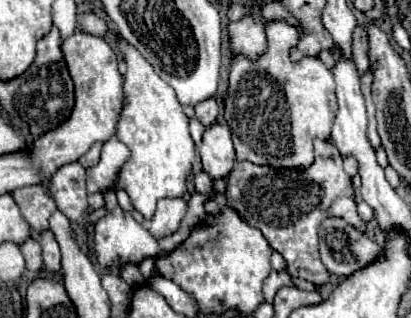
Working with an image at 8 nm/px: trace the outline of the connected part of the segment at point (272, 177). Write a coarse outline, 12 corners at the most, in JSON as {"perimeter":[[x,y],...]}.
{"perimeter":[[332,142],[314,164],[236,162],[226,198],[288,274],[328,282],[318,226],[366,230]]}

